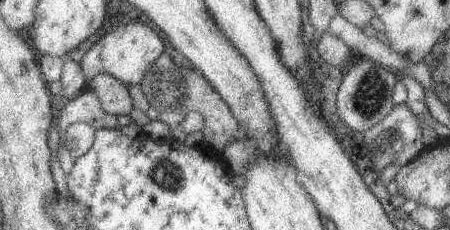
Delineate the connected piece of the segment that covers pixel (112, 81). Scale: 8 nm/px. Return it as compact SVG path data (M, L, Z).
M98 73L87 81L87 86L108 114L128 115L133 110L132 99L122 81L106 73Z

